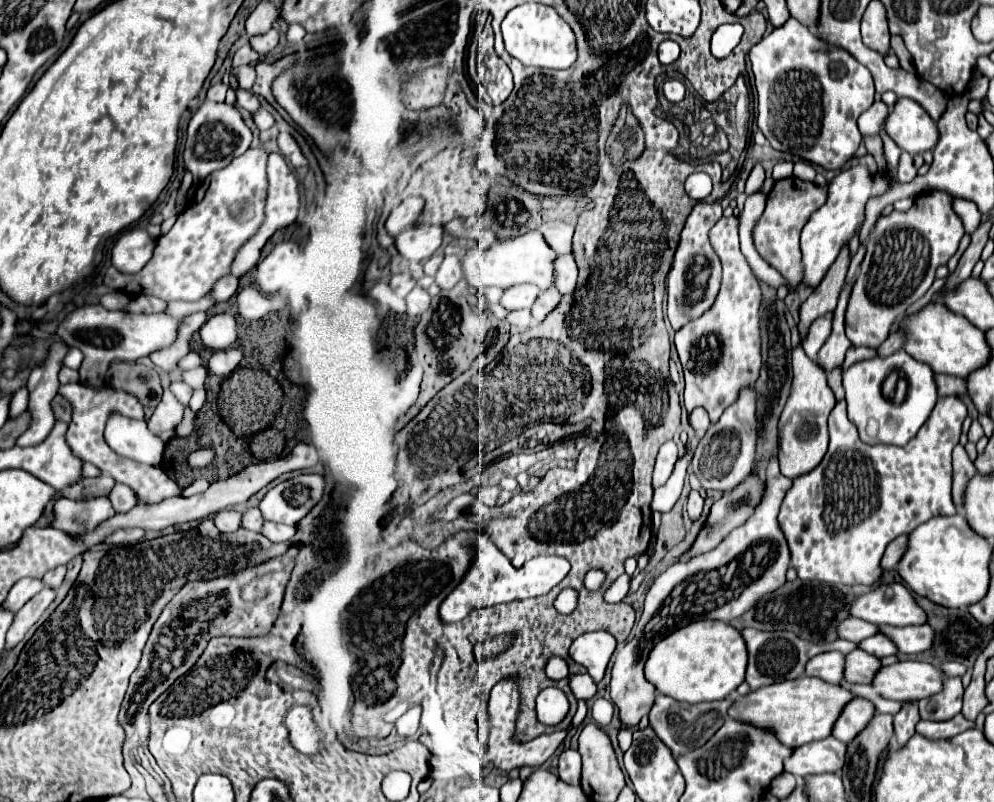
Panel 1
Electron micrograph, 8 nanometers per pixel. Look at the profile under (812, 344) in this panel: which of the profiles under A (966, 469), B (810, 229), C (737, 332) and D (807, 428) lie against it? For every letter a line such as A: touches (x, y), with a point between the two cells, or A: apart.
A: apart
B: apart
C: apart
D: touches (806, 353)

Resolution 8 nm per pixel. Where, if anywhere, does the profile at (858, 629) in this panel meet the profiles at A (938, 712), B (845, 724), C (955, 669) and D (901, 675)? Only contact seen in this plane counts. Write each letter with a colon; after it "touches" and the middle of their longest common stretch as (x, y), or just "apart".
A: apart
B: apart
C: apart
D: apart

